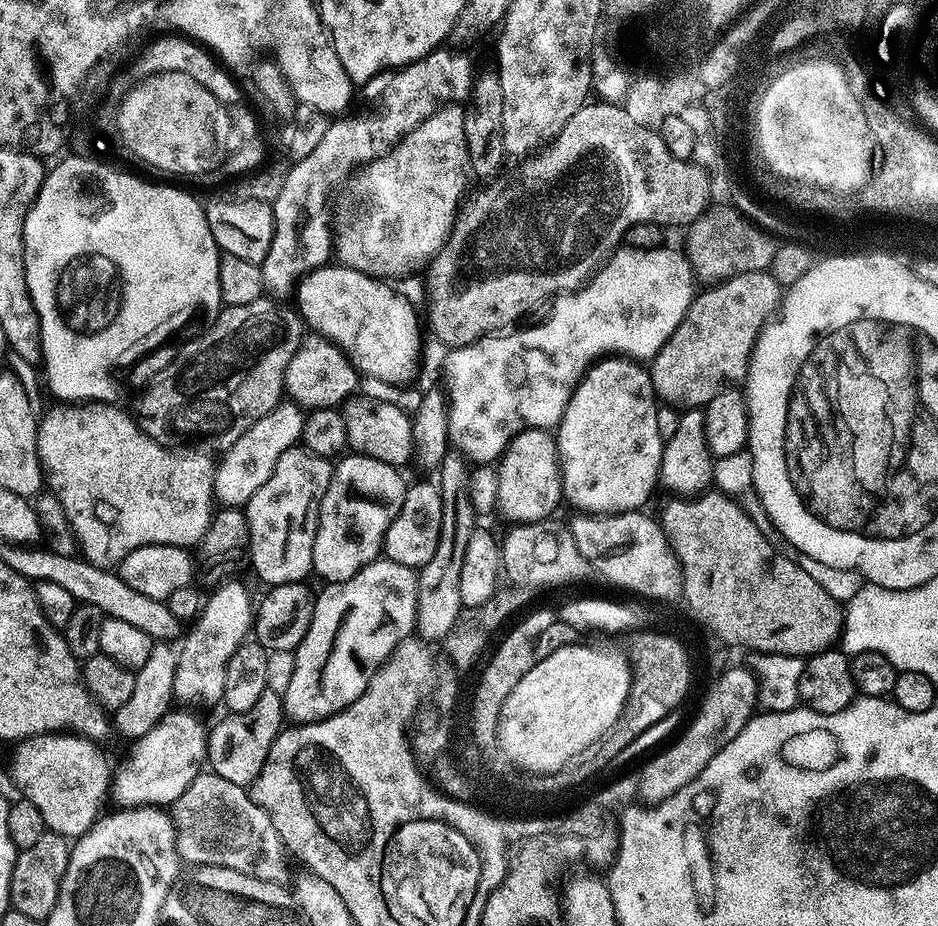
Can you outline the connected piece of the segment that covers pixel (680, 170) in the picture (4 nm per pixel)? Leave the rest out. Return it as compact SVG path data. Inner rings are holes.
M588 102L583 108L590 110L590 124L578 126L574 130L574 138L562 138L561 134L561 132L566 132L566 126L570 126L570 122L574 122L574 117L571 116L565 124L561 124L559 132L556 133L551 142L545 143L539 150L531 153L532 164L526 165L521 170L521 181L518 177L512 176L509 180L492 180L485 188L480 188L477 192L469 191L466 199L460 205L460 211L456 213L456 221L452 223L452 233L449 234L447 242L441 246L438 254L428 261L426 271L423 273L423 276L425 275L424 296L428 299L426 328L427 331L429 328L442 343L448 344L449 349L473 344L484 336L503 333L505 330L511 329L515 325L512 323L523 312L530 311L535 304L540 304L543 300L545 302L551 301L557 294L579 288L590 276L587 256L591 252L597 252L600 258L607 257L627 237L630 226L651 220L661 226L669 226L668 224L687 226L692 221L697 220L704 213L704 209L709 207L709 177L704 169L693 162L676 158L667 149L666 142L663 141L659 131L652 129L651 132L648 129L651 127L647 123L636 119L628 108L616 102ZM531 180L534 187L540 188L540 192L524 192L524 184L530 183Z

